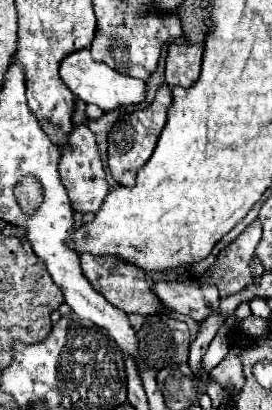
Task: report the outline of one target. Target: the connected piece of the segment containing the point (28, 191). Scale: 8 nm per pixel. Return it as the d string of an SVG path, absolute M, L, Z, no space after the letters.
M22 179L16 185L16 199L20 201L20 207L24 207L24 211L36 211L42 199L40 183L36 183L36 179Z

